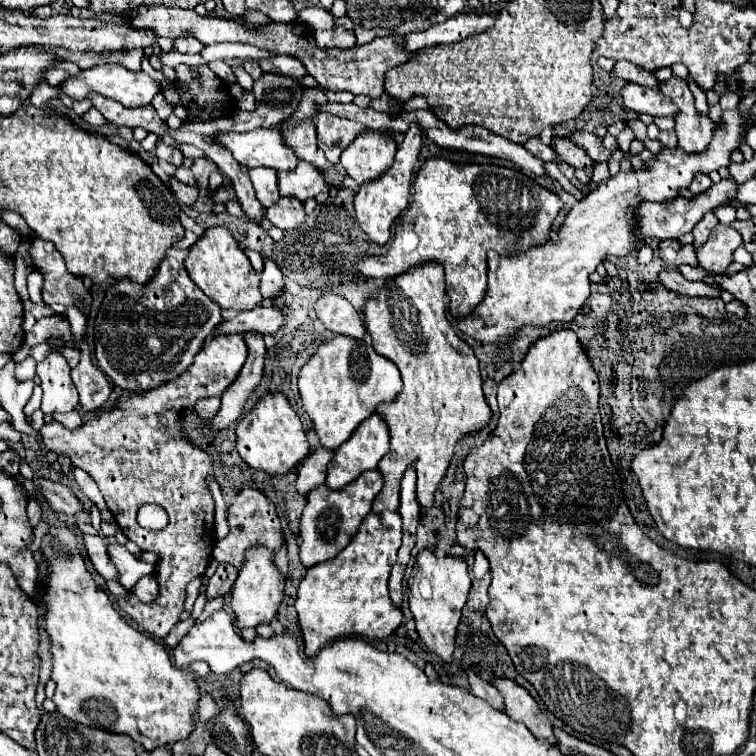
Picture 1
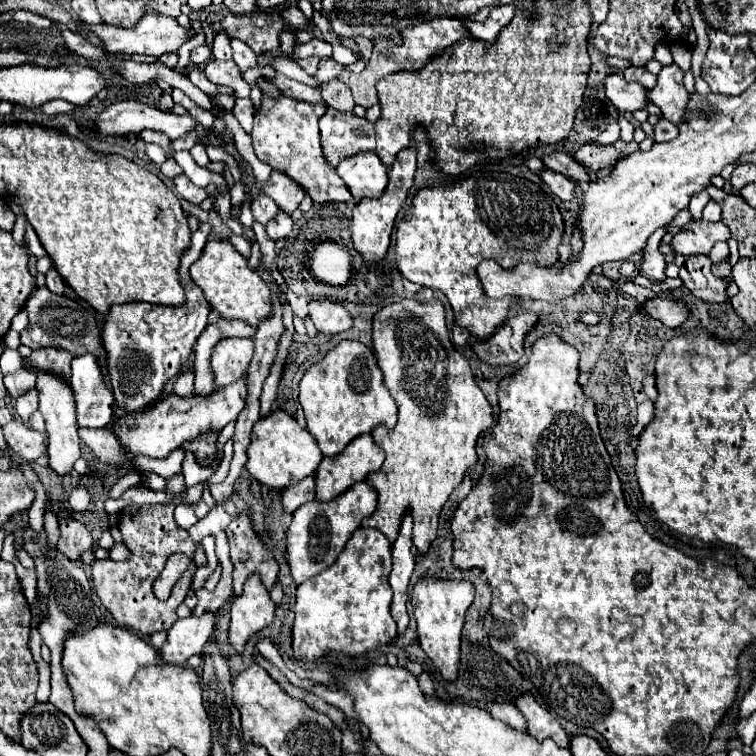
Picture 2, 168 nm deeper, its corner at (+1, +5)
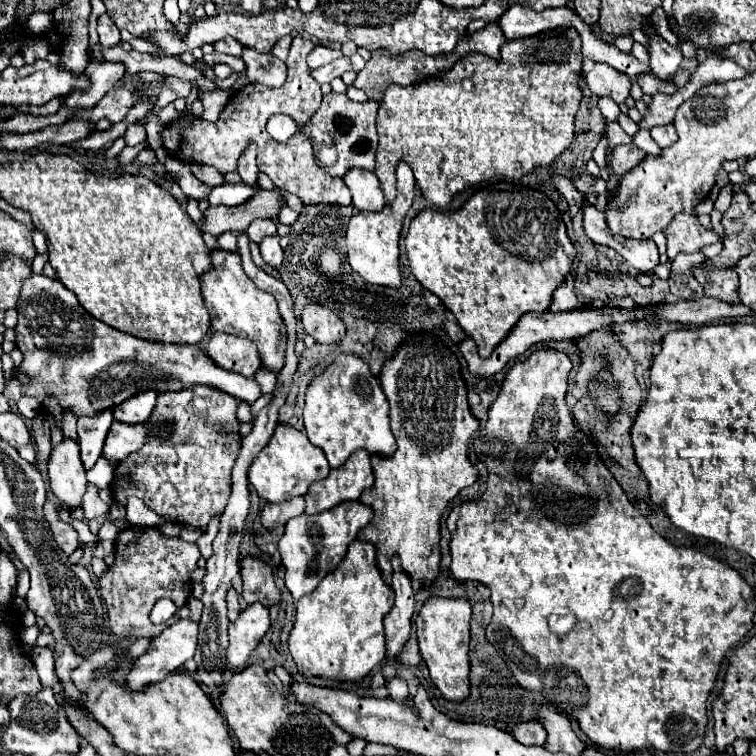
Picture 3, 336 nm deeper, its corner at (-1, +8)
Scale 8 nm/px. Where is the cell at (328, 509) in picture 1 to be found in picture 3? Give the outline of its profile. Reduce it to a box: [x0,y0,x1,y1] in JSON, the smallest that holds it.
[277,502,373,602]

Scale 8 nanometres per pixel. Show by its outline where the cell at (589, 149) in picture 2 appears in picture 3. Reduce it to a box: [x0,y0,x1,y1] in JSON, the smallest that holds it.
[607,144,647,176]

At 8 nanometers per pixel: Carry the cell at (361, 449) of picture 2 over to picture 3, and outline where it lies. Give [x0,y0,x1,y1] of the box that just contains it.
[305,450,373,514]

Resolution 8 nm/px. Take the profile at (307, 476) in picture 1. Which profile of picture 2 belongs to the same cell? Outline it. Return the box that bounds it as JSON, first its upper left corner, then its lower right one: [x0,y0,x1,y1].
[283,475,315,513]

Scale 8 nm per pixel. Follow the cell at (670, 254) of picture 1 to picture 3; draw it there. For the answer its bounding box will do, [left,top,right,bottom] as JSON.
[695,266,739,304]

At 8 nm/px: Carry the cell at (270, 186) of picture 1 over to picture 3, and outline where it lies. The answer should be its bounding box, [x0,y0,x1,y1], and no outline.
[247,218,277,244]

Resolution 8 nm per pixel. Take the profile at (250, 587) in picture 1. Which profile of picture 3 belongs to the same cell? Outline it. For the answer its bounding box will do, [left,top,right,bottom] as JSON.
[227,604,269,668]

